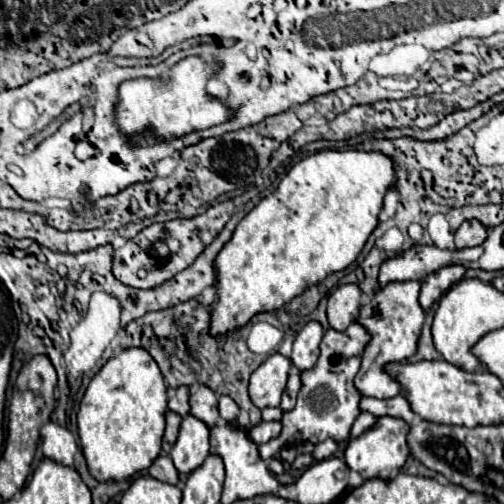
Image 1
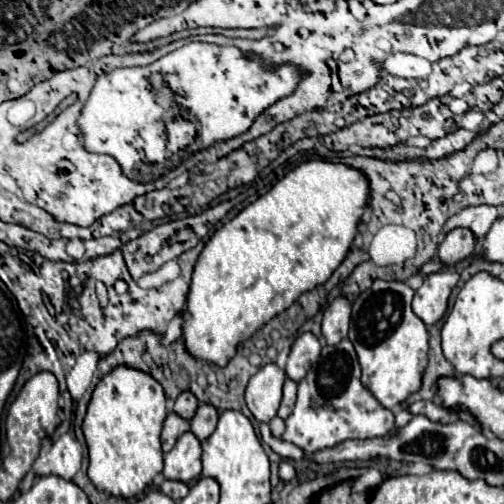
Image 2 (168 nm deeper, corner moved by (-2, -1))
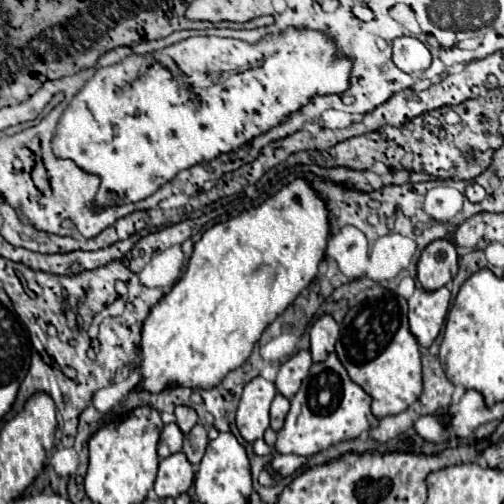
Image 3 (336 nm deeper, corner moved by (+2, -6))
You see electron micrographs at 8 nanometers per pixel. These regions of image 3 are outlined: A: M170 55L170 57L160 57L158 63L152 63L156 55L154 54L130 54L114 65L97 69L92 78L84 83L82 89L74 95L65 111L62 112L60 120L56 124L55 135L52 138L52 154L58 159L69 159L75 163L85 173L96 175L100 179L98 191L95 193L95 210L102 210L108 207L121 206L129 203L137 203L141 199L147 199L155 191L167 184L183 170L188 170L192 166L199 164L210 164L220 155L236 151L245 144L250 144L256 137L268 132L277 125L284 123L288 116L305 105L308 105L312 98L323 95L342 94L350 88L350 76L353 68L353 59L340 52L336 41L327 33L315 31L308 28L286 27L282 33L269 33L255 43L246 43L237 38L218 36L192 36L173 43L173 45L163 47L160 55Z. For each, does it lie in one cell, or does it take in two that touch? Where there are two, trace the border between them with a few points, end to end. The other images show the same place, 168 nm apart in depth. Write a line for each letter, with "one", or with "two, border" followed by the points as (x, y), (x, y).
A: one

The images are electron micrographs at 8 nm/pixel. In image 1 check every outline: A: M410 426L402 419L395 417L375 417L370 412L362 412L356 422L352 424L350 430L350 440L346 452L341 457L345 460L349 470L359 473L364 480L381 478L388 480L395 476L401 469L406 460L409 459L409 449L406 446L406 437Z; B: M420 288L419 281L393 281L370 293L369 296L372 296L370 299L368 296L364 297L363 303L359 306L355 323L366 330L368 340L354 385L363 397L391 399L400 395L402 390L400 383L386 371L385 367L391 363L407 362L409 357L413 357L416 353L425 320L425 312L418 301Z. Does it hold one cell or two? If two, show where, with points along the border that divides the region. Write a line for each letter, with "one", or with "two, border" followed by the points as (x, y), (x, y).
A: two, border (378, 418), (374, 426), (350, 440)
B: one

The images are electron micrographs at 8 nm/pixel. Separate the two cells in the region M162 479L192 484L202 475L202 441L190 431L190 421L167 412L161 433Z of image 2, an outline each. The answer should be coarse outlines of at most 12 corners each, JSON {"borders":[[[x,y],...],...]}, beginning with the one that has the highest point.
{"borders":[[[167,412],[161,433],[161,450],[167,453],[190,421]],[[184,432],[163,453],[161,478],[192,484],[202,475],[202,441]]]}

